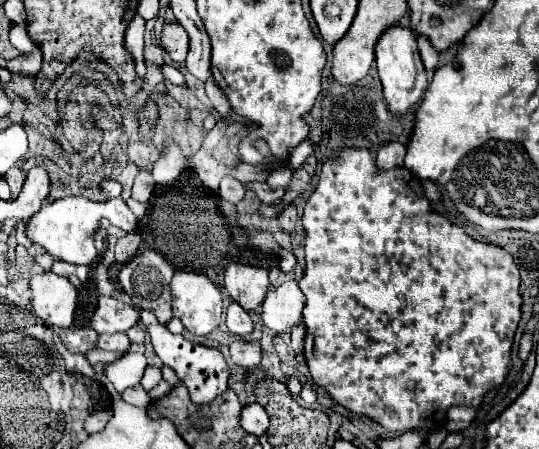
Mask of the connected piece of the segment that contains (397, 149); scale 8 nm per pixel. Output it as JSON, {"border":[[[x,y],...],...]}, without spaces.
{"border":[[[388,142],[378,150],[376,164],[382,170],[390,170],[390,168],[402,166],[404,156],[406,156],[406,146],[402,146],[400,142]]]}

